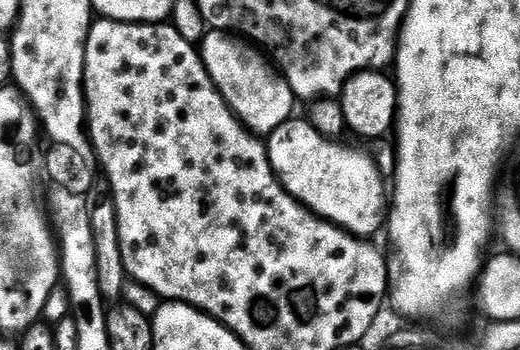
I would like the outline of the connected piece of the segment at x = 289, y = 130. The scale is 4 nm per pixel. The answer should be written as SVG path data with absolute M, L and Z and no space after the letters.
M293 118L287 120L278 130L274 130L266 138L268 157L272 169L280 177L280 185L284 187L294 199L300 201L305 208L315 212L322 220L343 228L345 232L361 238L372 238L376 231L383 229L386 224L386 188L380 177L380 168L364 152L356 148L347 148L340 144L339 139L323 136L307 119Z

